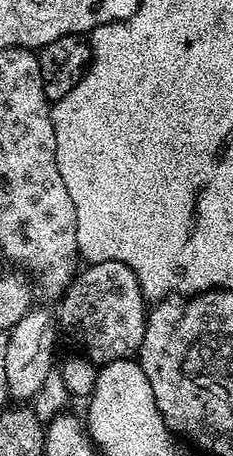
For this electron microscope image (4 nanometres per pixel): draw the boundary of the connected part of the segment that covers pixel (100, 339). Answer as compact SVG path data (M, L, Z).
M118 261L87 264L70 282L58 307L56 321L61 332L63 329L83 349L84 357L95 367L133 358L142 346L148 305L133 273Z

